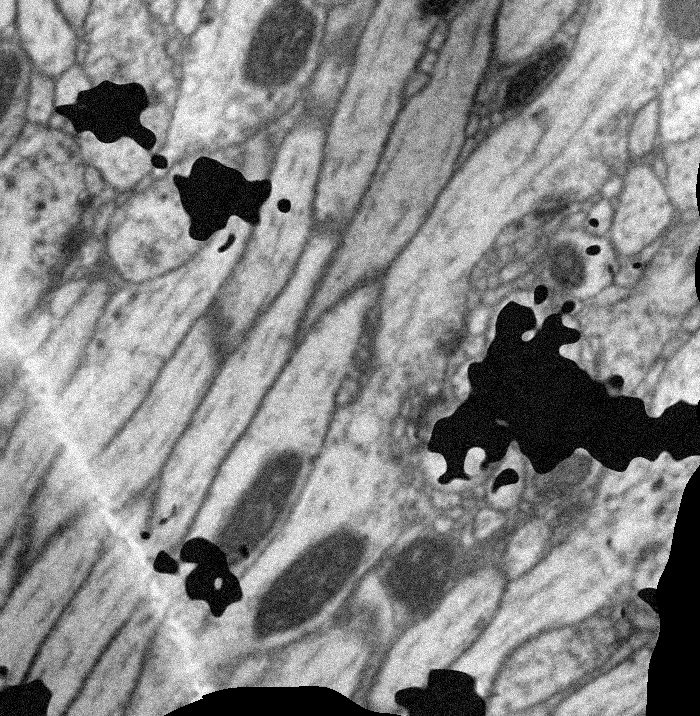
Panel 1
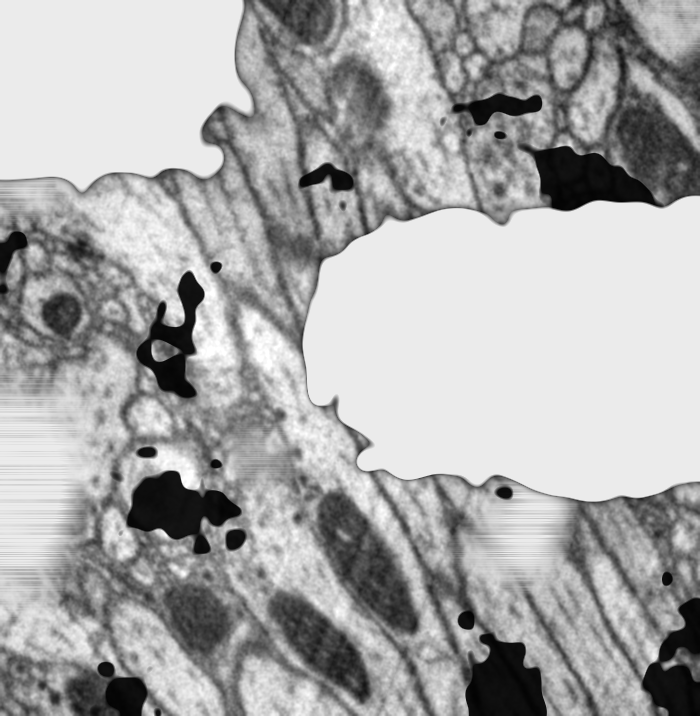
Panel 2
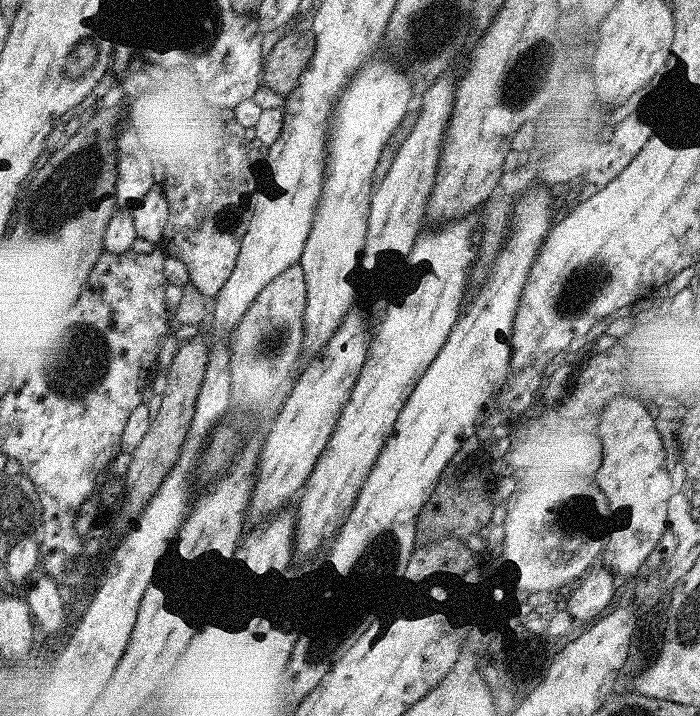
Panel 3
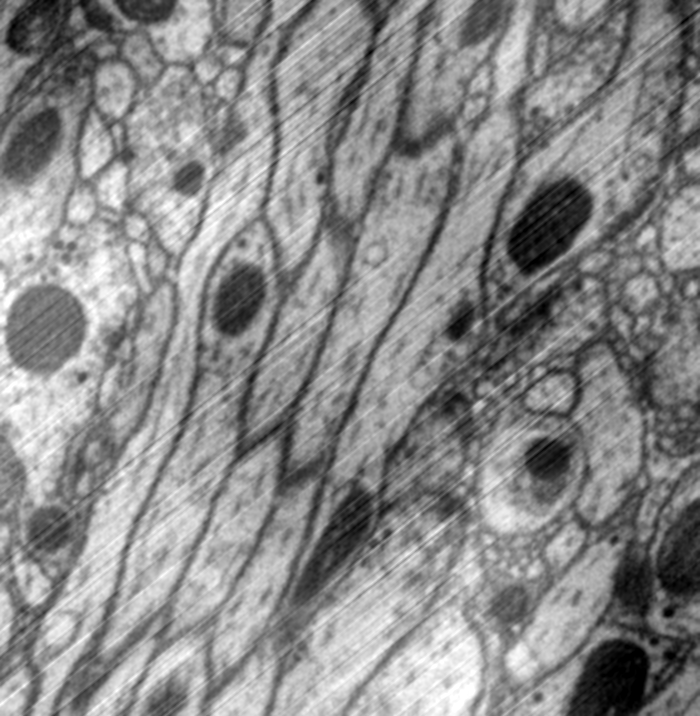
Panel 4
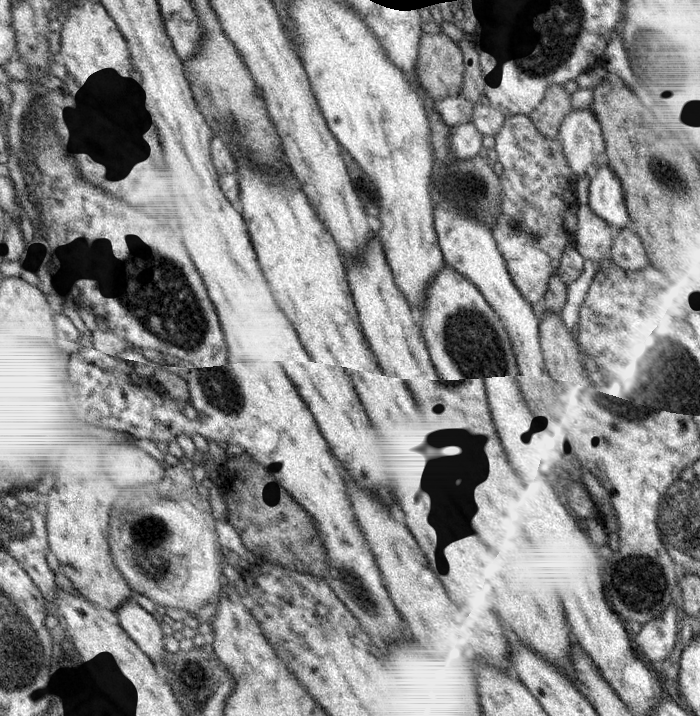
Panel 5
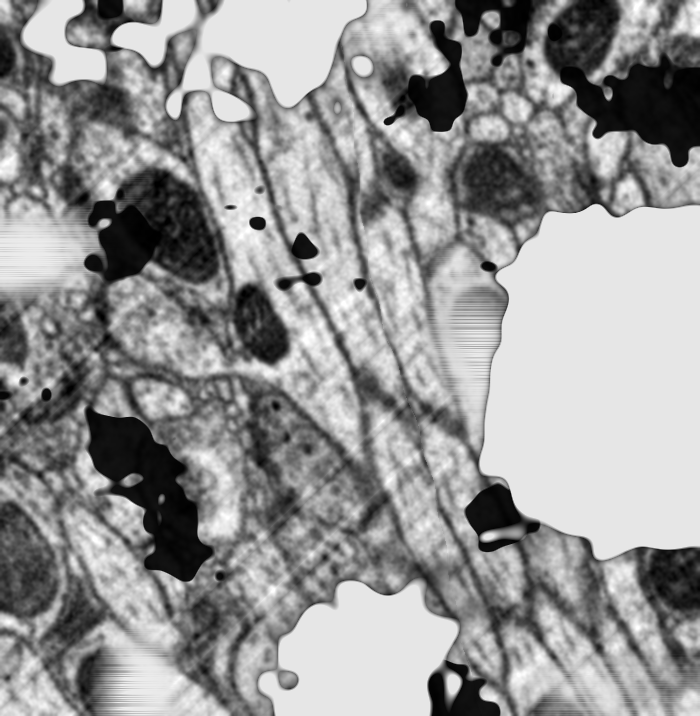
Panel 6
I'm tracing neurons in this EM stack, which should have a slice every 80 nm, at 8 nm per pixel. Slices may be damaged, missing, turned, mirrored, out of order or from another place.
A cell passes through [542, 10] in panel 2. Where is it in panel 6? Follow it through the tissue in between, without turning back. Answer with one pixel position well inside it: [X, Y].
[575, 114]

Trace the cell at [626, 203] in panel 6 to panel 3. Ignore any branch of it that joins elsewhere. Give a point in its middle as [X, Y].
[135, 171]

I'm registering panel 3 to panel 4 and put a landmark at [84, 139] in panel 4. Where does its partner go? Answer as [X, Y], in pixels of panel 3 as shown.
[125, 176]

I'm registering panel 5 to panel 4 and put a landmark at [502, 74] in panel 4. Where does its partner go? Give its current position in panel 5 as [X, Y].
[195, 150]

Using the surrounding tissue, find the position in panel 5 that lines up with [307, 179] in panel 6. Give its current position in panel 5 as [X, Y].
[292, 240]

